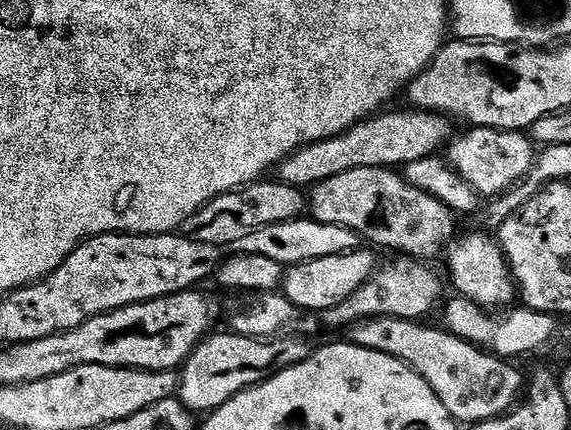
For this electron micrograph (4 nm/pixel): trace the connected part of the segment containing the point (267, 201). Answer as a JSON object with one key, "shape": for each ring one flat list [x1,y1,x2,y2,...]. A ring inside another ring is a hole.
{"shape":[[278,179,259,180,244,184,242,188,208,202,185,222,183,230,193,238,204,234,210,243,220,246,225,242,238,242,245,234,261,230,261,226,273,226,275,222,289,222,300,219,308,207,309,200,302,187,280,183]]}

